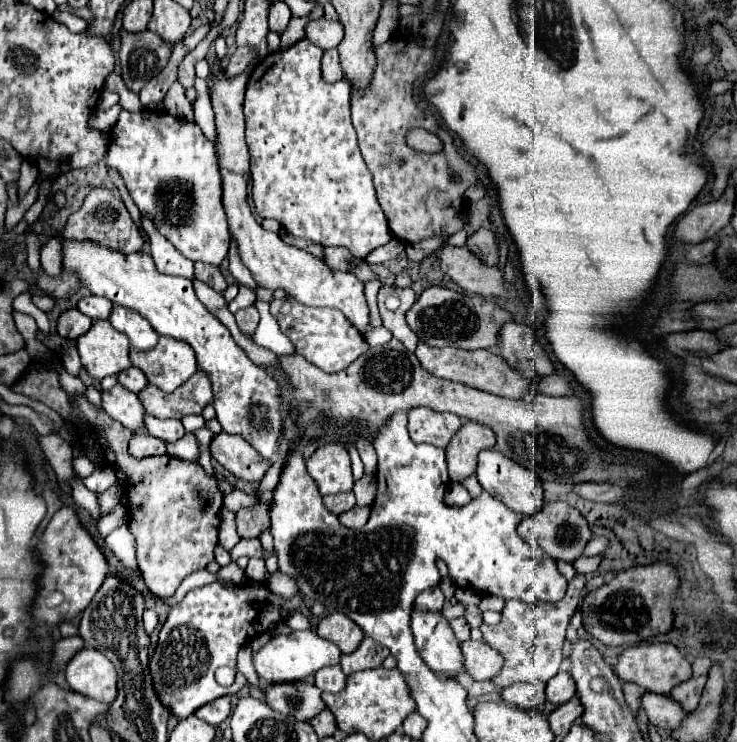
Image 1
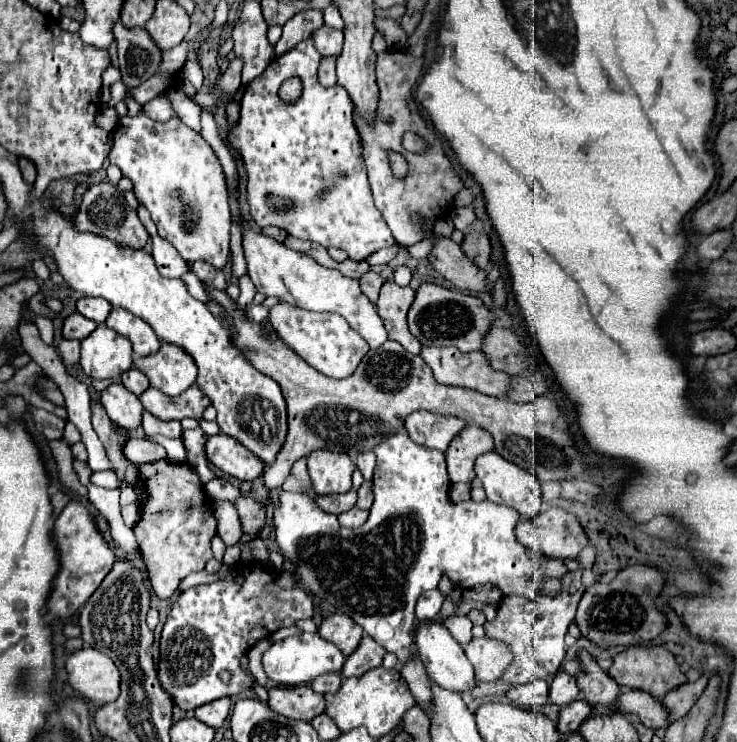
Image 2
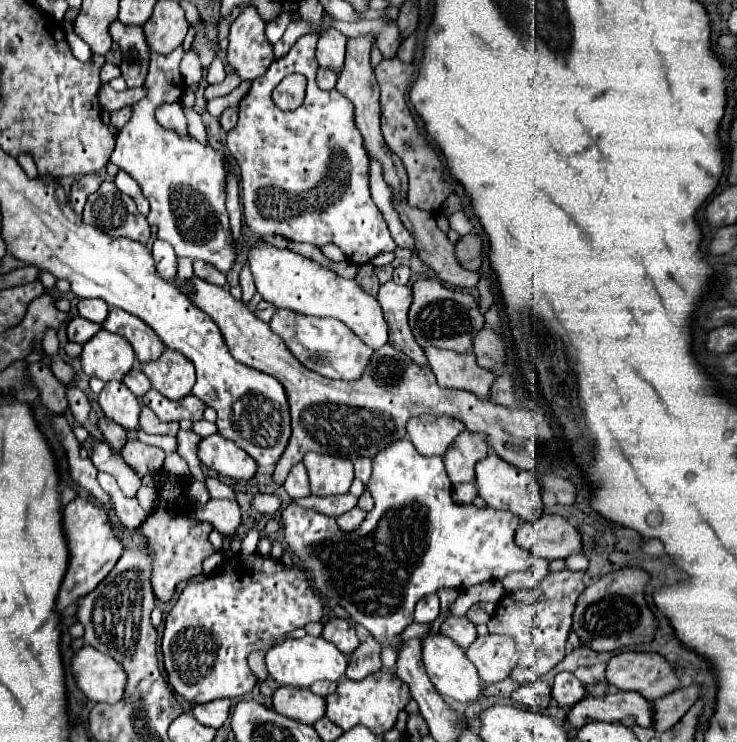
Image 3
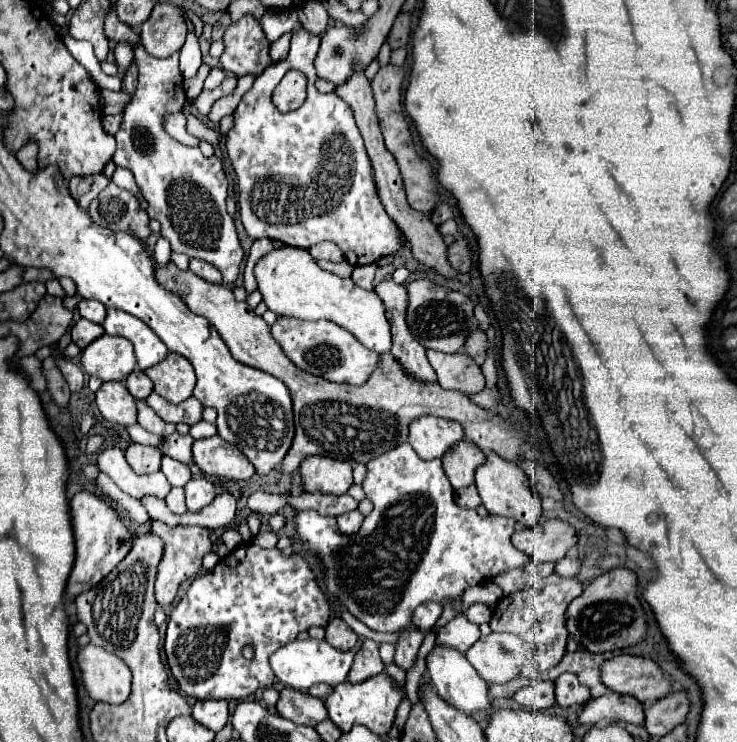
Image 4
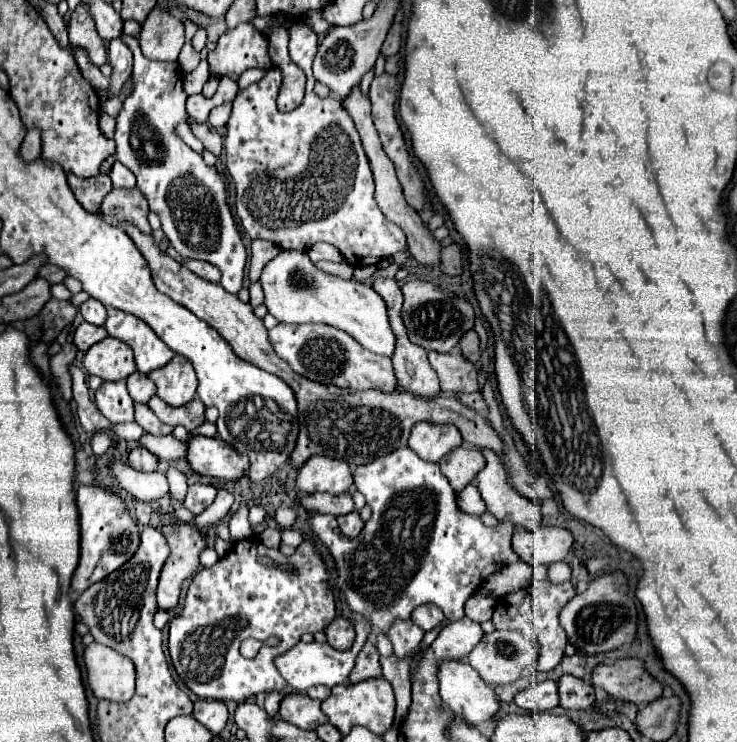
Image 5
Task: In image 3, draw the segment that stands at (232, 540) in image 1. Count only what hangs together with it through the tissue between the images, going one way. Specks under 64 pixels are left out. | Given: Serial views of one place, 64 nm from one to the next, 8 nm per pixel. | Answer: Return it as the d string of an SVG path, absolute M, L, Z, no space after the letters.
M210 500L208 504L186 512L184 516L198 520L198 522L208 522L218 530L224 538L232 538L240 526L240 508L236 500Z

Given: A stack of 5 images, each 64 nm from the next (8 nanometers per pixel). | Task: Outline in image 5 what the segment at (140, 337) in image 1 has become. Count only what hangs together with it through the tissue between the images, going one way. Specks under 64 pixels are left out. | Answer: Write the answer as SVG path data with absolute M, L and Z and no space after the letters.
M107 307L107 319L104 328L112 338L126 342L136 358L136 368L144 374L162 368L176 356L154 332L132 314L128 314L113 307Z

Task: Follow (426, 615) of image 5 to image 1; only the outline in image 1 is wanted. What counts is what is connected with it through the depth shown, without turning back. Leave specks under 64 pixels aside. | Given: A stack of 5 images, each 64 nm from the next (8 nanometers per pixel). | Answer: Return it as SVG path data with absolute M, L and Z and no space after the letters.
M434 586L434 588L428 588L428 590L424 590L424 592L418 594L414 608L416 610L426 610L426 612L428 610L440 612L442 606L444 606L444 594L442 594L442 590L438 586Z

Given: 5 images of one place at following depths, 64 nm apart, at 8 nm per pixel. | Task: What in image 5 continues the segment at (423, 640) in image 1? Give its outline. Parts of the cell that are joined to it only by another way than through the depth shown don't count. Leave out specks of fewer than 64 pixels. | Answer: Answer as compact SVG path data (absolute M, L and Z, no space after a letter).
M450 660L446 664L440 664L440 672L438 672L438 680L440 680L440 696L444 700L444 704L466 724L470 726L478 726L480 722L492 720L492 716L496 716L500 702L496 700L496 694L492 688L488 688L488 684L474 672L474 668L468 662L460 662L460 660Z

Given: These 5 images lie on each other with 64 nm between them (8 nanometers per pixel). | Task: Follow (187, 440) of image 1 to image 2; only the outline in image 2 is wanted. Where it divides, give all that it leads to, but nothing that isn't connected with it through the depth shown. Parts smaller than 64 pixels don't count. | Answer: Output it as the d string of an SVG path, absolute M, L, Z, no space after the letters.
M146 436L146 440L152 440L160 446L164 446L164 450L168 452L168 458L176 458L176 460L186 460L186 448L182 444L180 438L164 438L164 436Z

